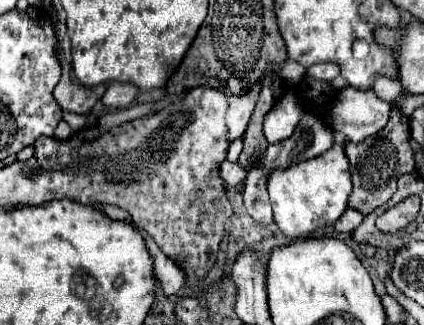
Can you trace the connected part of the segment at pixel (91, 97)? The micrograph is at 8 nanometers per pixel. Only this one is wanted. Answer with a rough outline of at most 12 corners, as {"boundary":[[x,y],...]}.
{"boundary":[[64,52],[62,78],[52,92],[64,112],[86,116],[104,90],[80,86]]}

